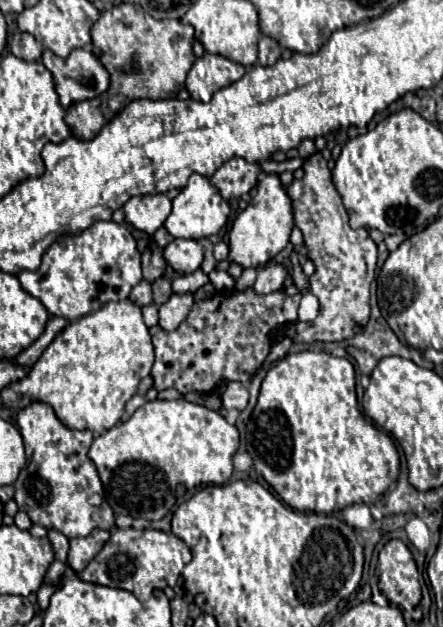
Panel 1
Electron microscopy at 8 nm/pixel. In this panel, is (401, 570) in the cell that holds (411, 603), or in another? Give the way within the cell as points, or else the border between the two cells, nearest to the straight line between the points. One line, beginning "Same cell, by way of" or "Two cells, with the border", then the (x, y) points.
Same cell, by way of (403, 582), (396, 572)

